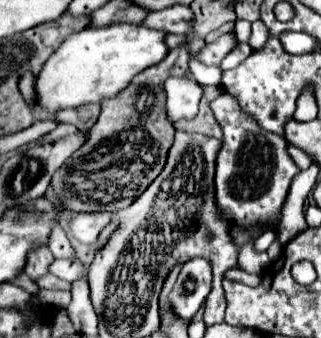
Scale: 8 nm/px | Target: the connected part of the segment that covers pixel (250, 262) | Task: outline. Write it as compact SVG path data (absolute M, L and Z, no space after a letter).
M251 238L249 242L243 244L241 252L239 252L239 266L245 272L255 272L255 274L263 274L265 268L269 266L269 256L267 252L257 252L255 250L255 238Z

